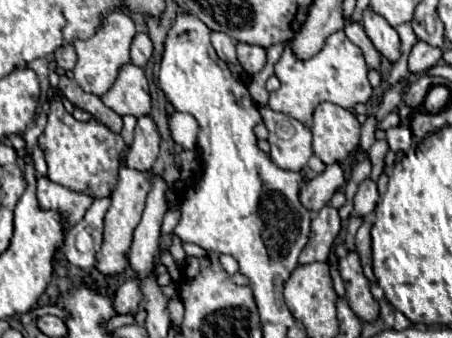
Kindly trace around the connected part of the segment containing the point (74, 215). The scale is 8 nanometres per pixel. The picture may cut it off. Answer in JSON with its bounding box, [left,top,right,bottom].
[36,177,94,229]

